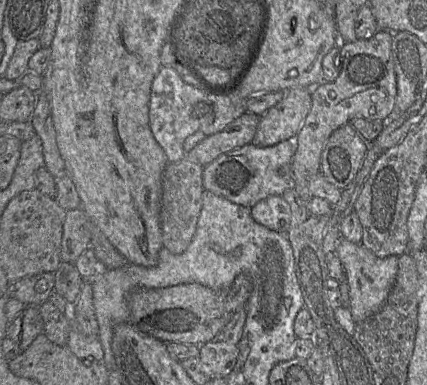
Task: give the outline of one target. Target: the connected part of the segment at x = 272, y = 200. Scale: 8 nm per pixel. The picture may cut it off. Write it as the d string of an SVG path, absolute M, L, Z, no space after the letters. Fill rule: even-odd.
M283 195L269 196L251 208L253 219L273 230L286 234L291 221L291 208Z

